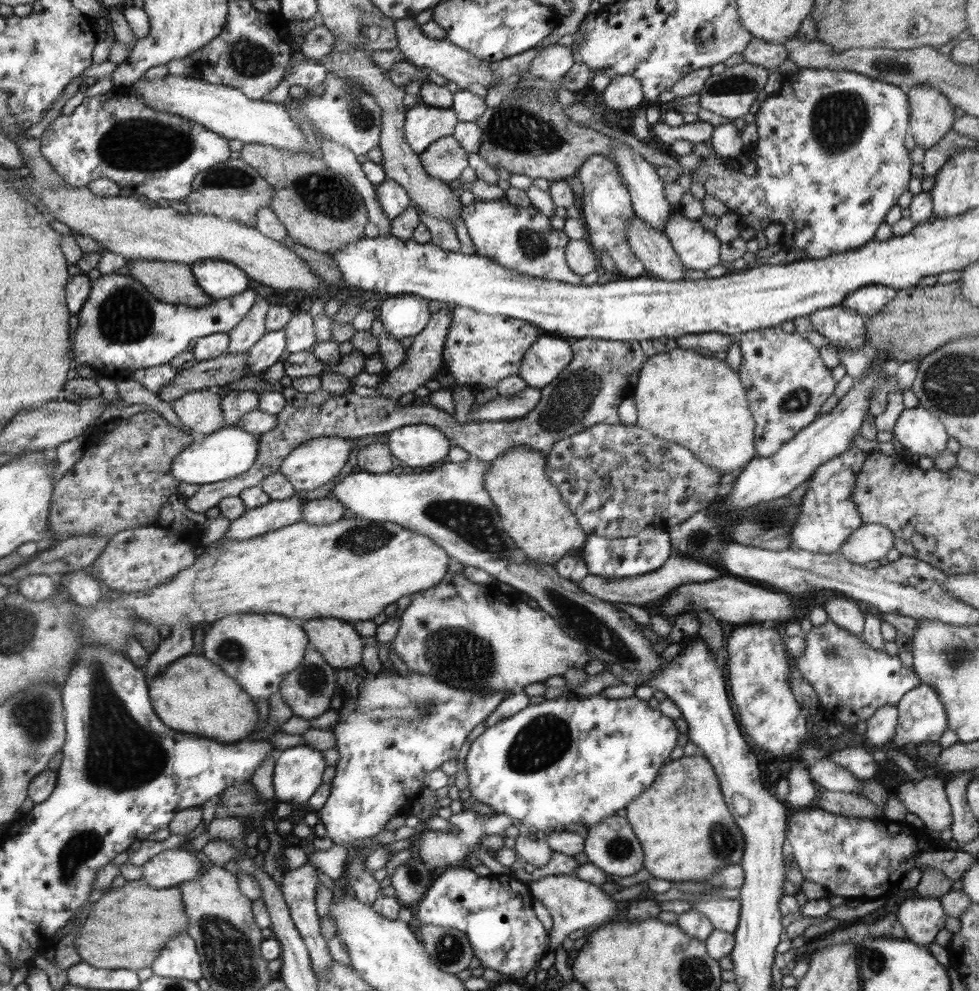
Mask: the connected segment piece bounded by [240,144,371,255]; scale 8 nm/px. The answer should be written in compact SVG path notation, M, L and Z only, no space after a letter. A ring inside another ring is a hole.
M245 144L240 159L256 169L276 190L269 207L283 222L289 238L310 249L332 255L364 238L364 226L371 221L370 213L363 196L348 182L347 177L334 172L323 159L315 158L310 152L290 152L283 148L274 148L264 144Z

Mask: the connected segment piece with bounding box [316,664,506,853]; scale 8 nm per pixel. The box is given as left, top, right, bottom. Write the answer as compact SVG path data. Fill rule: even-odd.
M359 664L352 668L346 668L344 670L337 671L337 686L342 686L344 689L345 700L339 712L339 720L335 726L328 728L330 732L334 732L336 735L336 745L334 748L338 750L340 759L338 759L338 765L336 765L336 775L334 781L330 783L330 795L326 799L324 806L316 812L319 819L322 820L326 828L326 836L334 842L335 846L349 846L351 850L355 850L355 853L360 848L354 849L350 844L356 844L364 838L373 838L379 832L382 832L386 823L392 818L392 816L399 815L401 813L411 812L412 808L416 806L416 801L420 794L422 794L421 783L426 779L432 771L438 771L440 766L444 762L448 762L452 759L457 759L460 748L464 746L466 742L466 736L478 726L478 724L484 723L488 716L492 715L492 712L496 711L496 707L506 699L506 692L472 692L472 690L458 690L455 686L448 686L448 684L442 684L440 680L436 680L436 677L410 672L407 676L399 675L397 671L389 671L385 667L380 672L368 672L364 670Z

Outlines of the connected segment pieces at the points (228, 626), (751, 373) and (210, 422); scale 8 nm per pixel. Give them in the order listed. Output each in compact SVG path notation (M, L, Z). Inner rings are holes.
M234 614L234 616L226 616L226 620L222 620L220 624L214 624L208 634L204 636L204 656L208 656L208 660L214 664L220 665L220 668L234 680L240 680L240 684L248 694L256 701L262 698L270 698L282 687L282 682L287 675L295 671L303 662L307 649L311 646L308 642L309 636L306 631L298 624L298 620L290 620L286 616L278 616L278 614Z
M780 327L763 328L738 336L737 343L743 354L742 366L737 372L754 417L756 454L774 456L786 442L816 420L837 383L819 355L819 349L800 333L788 333Z
M215 389L189 392L169 403L184 426L192 430L197 438L226 427L221 411L221 396Z

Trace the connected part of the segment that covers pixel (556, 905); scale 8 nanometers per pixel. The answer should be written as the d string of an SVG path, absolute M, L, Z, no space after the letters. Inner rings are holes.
M550 875L530 882L532 896L540 900L553 918L549 950L555 951L574 930L591 931L618 917L616 901L597 884L580 880L575 875Z

